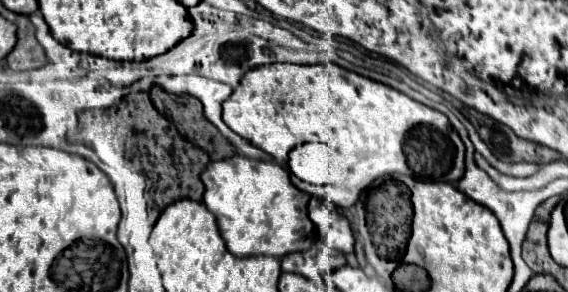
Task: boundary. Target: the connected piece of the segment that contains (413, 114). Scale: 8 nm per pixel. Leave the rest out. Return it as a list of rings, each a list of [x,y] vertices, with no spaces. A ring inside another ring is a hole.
[[[273,63],[273,65],[261,65],[247,71],[241,83],[233,89],[231,97],[223,103],[223,121],[237,135],[243,135],[243,139],[247,139],[251,145],[269,153],[283,169],[287,169],[287,155],[295,145],[305,141],[323,141],[328,145],[327,155],[332,162],[331,168],[334,168],[332,175],[340,176],[339,183],[319,185],[319,187],[317,185],[311,187],[299,179],[293,179],[293,183],[301,191],[309,189],[313,195],[329,199],[341,209],[353,207],[361,191],[365,191],[375,179],[383,175],[409,173],[419,181],[457,183],[465,171],[465,163],[463,163],[465,147],[443,113],[409,99],[397,89],[391,89],[383,83],[361,77],[333,63],[325,63],[325,65]]]

